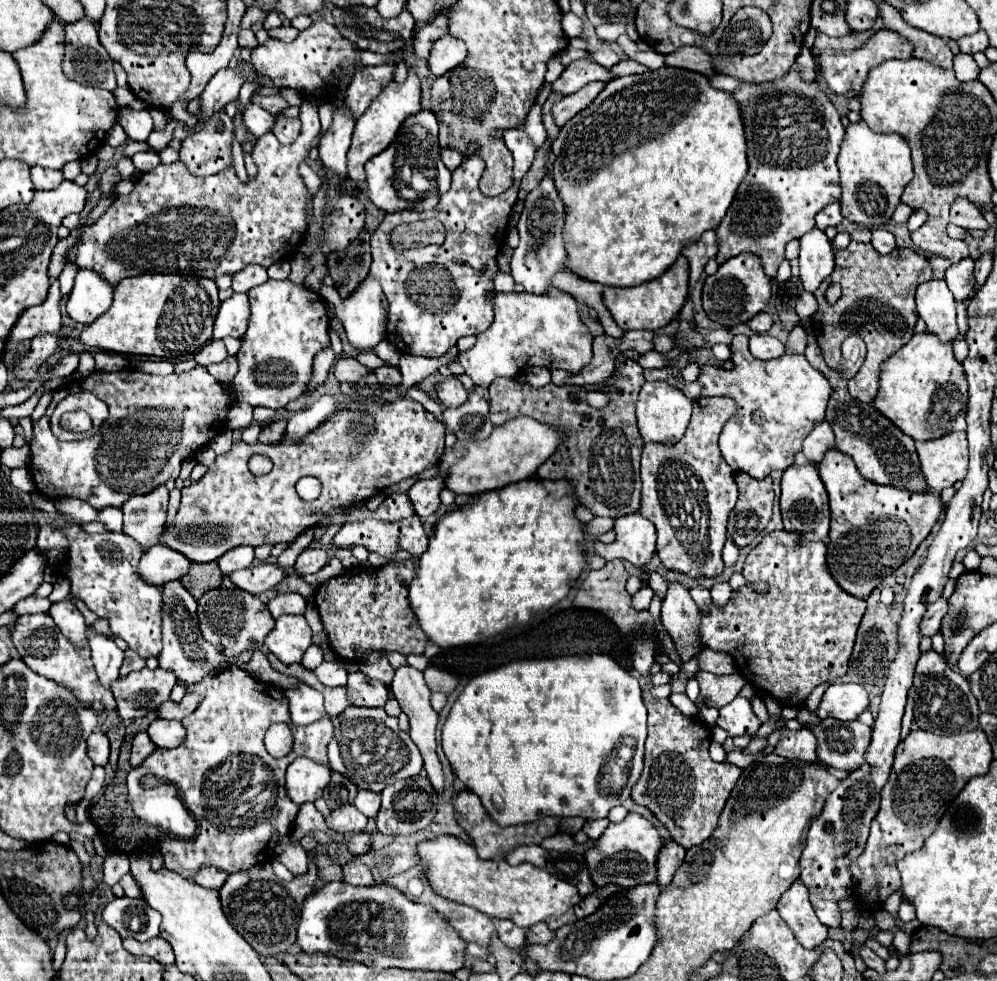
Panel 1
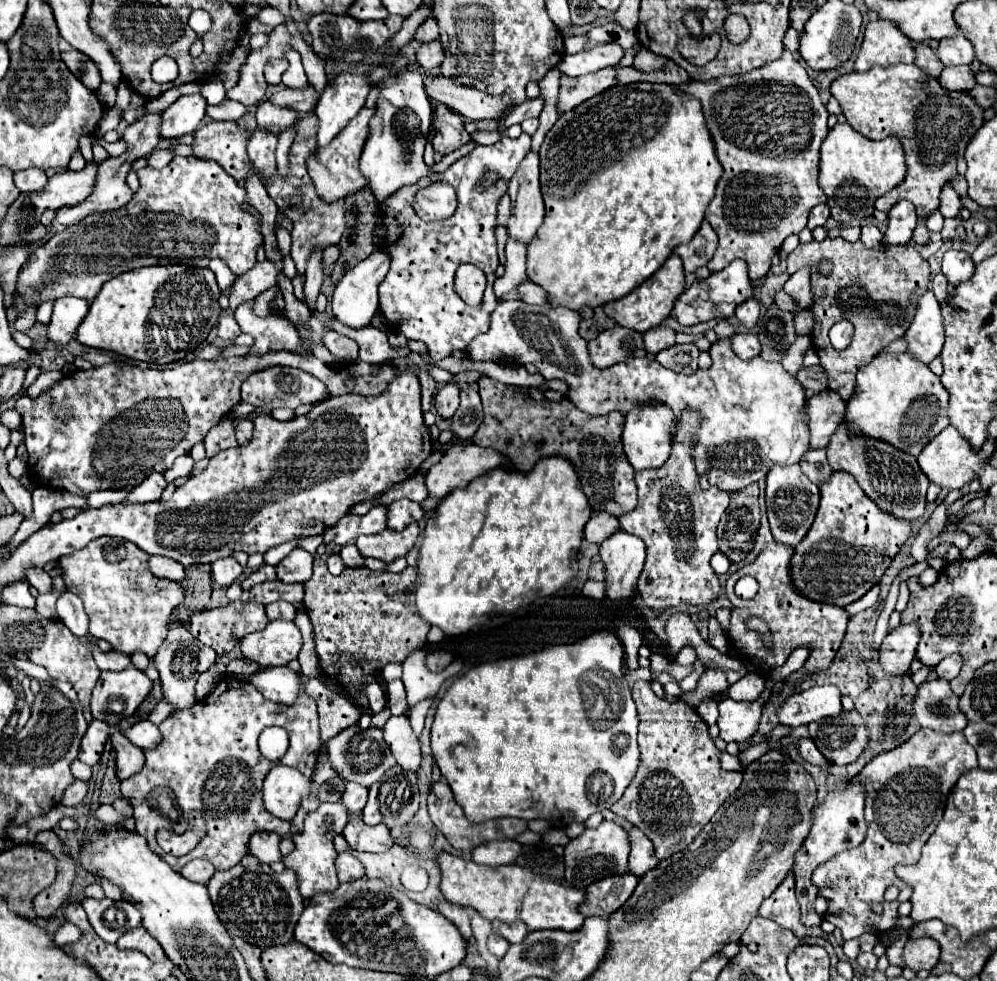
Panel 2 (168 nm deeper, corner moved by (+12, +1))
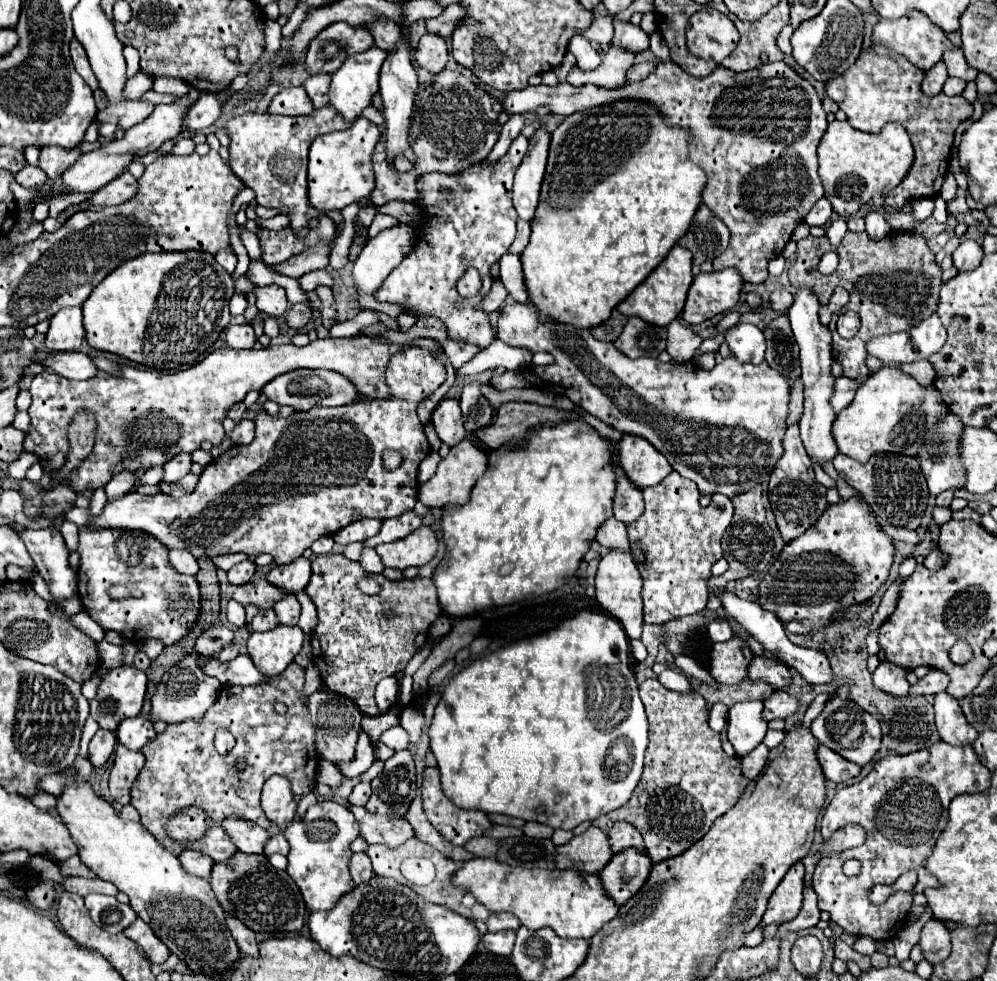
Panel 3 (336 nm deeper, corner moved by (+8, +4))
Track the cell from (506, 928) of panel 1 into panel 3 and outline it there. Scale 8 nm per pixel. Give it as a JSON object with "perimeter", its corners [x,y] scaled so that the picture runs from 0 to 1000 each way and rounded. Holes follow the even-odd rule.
{"perimeter":[[[506,948],[506,950],[495,950],[495,952],[485,952],[483,956],[483,962],[495,970],[495,972],[502,972],[502,975],[512,975],[514,972],[514,966],[516,966],[516,954],[518,950],[514,948]]]}

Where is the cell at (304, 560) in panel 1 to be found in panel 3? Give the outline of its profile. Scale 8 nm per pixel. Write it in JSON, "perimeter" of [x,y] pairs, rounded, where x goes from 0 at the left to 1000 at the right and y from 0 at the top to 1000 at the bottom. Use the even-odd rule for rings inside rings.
{"perimeter":[[[297,569],[297,571],[291,573],[291,575],[275,577],[275,579],[269,583],[267,591],[269,591],[273,597],[277,597],[277,599],[281,599],[283,603],[287,603],[287,606],[297,606],[297,603],[301,603],[301,601],[305,601],[305,599],[309,597],[311,583],[313,583],[311,571],[307,571],[307,569]]]}

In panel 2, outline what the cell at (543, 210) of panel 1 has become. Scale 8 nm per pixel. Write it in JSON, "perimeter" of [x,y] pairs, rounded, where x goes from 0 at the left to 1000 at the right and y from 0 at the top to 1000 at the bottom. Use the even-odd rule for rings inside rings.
{"perimeter":[[[532,154],[526,160],[526,166],[522,166],[518,178],[510,187],[510,197],[514,203],[510,240],[526,250],[532,250],[546,225],[546,205],[540,187],[540,156]]]}

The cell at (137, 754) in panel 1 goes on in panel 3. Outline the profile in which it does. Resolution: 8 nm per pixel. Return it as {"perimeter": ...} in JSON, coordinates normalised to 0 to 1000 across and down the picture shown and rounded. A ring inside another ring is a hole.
{"perimeter":[[[116,760],[116,773],[110,787],[110,809],[118,820],[130,820],[130,803],[144,781],[144,769]]]}

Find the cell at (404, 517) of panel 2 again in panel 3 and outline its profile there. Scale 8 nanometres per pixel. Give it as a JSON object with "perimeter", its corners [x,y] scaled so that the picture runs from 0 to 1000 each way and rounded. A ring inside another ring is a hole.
{"perimeter":[[[407,522],[399,528],[389,528],[383,532],[383,538],[377,546],[373,546],[373,550],[367,550],[365,557],[379,557],[385,552],[395,552],[395,550],[403,550],[405,546],[413,544],[419,536],[423,536],[423,528],[417,526],[415,522]]]}

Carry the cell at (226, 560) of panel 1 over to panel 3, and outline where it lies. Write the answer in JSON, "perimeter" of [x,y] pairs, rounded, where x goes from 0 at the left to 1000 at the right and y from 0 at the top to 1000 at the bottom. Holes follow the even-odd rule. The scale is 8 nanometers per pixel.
{"perimeter":[[[245,571],[245,573],[237,575],[233,581],[229,581],[229,591],[235,597],[243,597],[243,595],[249,595],[253,591],[255,583],[257,583],[257,575],[251,571]]]}

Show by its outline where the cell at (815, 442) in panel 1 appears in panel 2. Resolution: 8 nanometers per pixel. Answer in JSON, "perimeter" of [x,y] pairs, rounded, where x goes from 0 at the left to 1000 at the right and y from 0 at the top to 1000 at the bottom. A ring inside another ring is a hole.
{"perimeter":[[[837,399],[810,407],[812,458],[826,458],[849,419],[849,411]]]}

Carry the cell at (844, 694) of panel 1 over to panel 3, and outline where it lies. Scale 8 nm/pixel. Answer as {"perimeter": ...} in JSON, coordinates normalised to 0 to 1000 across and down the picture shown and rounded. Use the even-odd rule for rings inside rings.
{"perimeter":[[[776,703],[766,714],[766,734],[772,736],[774,732],[790,732],[800,724],[800,714],[794,712],[788,703]]]}

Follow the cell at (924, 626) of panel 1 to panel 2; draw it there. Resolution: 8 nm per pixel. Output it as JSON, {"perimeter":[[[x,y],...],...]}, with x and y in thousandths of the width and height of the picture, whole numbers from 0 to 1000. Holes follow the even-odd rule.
{"perimeter":[[[903,635],[895,641],[883,657],[883,674],[891,688],[907,688],[919,668],[923,655],[921,635]]]}

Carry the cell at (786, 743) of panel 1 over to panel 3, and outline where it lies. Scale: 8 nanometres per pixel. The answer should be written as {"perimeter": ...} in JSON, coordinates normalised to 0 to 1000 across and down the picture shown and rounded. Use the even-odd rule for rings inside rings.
{"perimeter":[[[822,760],[820,762],[820,775],[822,775],[822,781],[828,789],[830,795],[835,795],[837,799],[845,799],[857,791],[863,789],[863,781],[845,773],[843,769],[835,767],[830,760]]]}

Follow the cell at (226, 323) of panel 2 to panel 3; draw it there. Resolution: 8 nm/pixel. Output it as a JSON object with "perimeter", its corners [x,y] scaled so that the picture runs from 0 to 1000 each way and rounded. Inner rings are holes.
{"perimeter":[[[237,330],[237,332],[229,332],[227,336],[227,349],[233,355],[245,355],[251,357],[257,351],[257,340],[253,336],[251,330]]]}

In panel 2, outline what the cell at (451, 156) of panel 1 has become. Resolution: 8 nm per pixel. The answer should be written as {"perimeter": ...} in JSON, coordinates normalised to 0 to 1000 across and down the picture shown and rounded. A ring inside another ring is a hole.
{"perimeter":[[[447,107],[437,109],[433,127],[437,131],[437,140],[435,140],[435,162],[437,164],[441,164],[445,158],[449,158],[451,154],[471,144],[471,138],[465,134],[465,125],[461,117],[453,115]]]}

